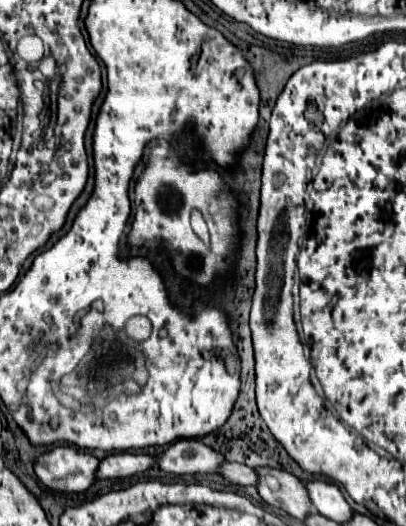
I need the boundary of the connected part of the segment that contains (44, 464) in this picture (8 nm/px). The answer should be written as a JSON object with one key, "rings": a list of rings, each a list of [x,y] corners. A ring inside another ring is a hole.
{"rings":[[[56,446],[36,460],[34,472],[50,490],[86,492],[96,482],[98,464],[100,458],[92,454],[80,454],[70,446]]]}

